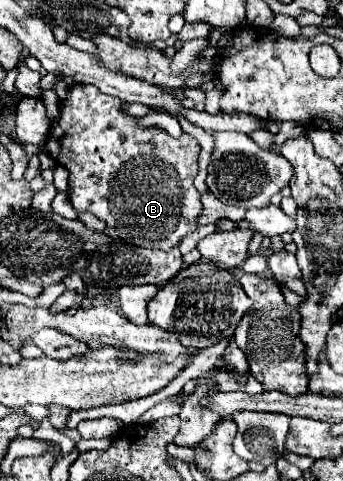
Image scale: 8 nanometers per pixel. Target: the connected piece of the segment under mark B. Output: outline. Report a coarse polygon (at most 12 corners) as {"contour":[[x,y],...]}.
{"contour":[[77,83],[47,137],[69,197],[135,247],[197,231],[199,145]]}

